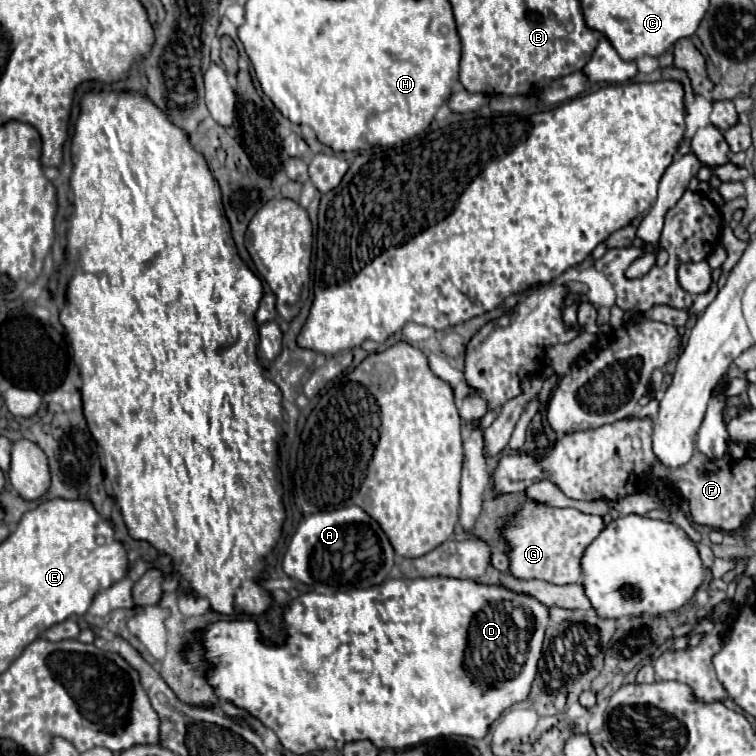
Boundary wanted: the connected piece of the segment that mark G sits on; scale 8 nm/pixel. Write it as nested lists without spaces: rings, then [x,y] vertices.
[[[526,499],[514,525],[504,531],[510,543],[510,573],[518,579],[544,579],[548,583],[578,583],[582,573],[582,555],[602,531],[602,517],[584,515],[578,509],[556,509]]]

